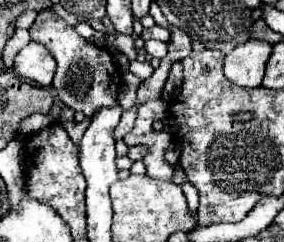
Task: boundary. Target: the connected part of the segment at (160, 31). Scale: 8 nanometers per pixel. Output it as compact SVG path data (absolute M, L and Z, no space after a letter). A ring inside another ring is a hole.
M154 24L152 28L146 28L142 34L140 34L144 40L150 40L150 38L154 38L154 40L162 40L162 42L170 42L170 32L166 30L166 28L162 28L162 26L158 26L158 24Z

